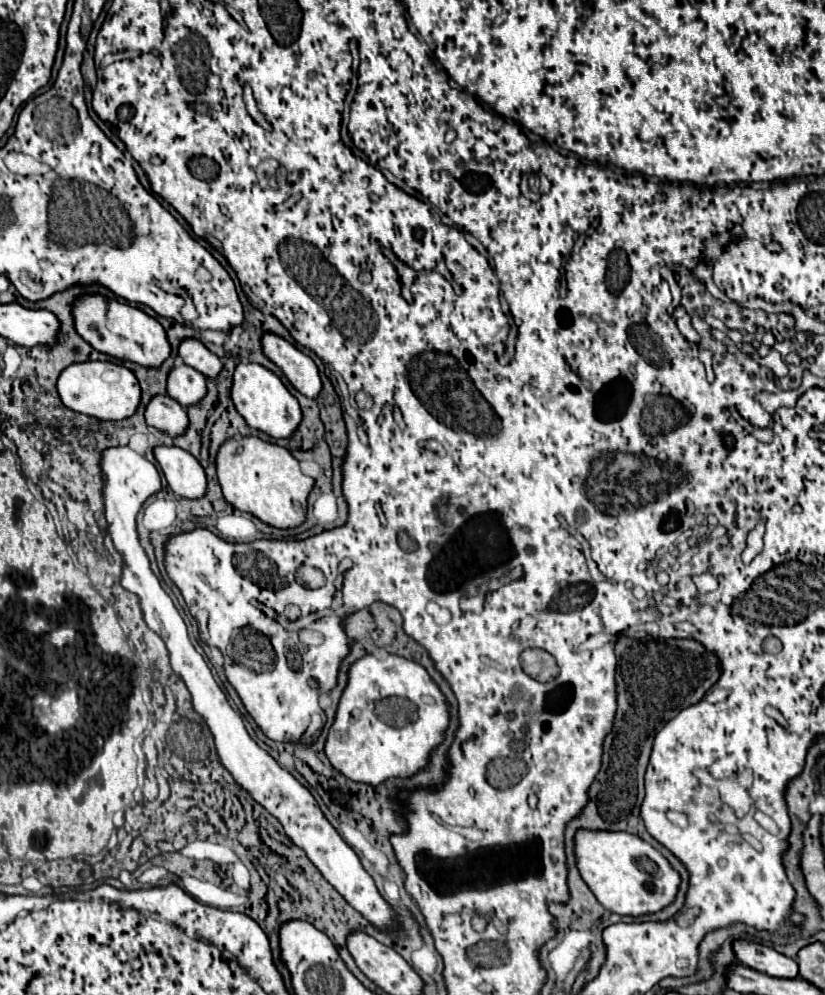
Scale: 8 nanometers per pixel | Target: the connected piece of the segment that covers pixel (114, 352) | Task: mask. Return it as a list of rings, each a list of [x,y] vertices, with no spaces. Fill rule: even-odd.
[[[84,295],[76,301],[72,313],[76,319],[78,335],[104,355],[116,357],[120,361],[132,361],[142,367],[158,369],[172,353],[164,327],[154,317],[146,315],[144,311],[132,305],[102,295]]]

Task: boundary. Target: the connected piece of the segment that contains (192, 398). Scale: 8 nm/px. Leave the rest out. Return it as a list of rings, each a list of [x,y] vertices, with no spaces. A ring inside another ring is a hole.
[[[178,361],[168,375],[168,395],[182,407],[192,407],[198,405],[206,397],[206,393],[206,377]]]

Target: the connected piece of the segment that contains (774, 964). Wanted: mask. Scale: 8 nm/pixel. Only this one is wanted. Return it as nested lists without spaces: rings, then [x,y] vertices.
[[[734,941],[734,949],[736,949],[738,959],[750,969],[756,969],[764,975],[778,977],[778,979],[796,979],[798,977],[798,963],[790,957],[780,955],[778,951],[774,951],[770,947],[756,945],[750,941]]]

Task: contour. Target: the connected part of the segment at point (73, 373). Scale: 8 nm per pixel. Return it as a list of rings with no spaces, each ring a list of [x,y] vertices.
[[[86,361],[66,367],[58,379],[58,393],[68,409],[96,417],[100,421],[122,421],[132,417],[142,395],[136,375],[130,369],[110,361]]]

